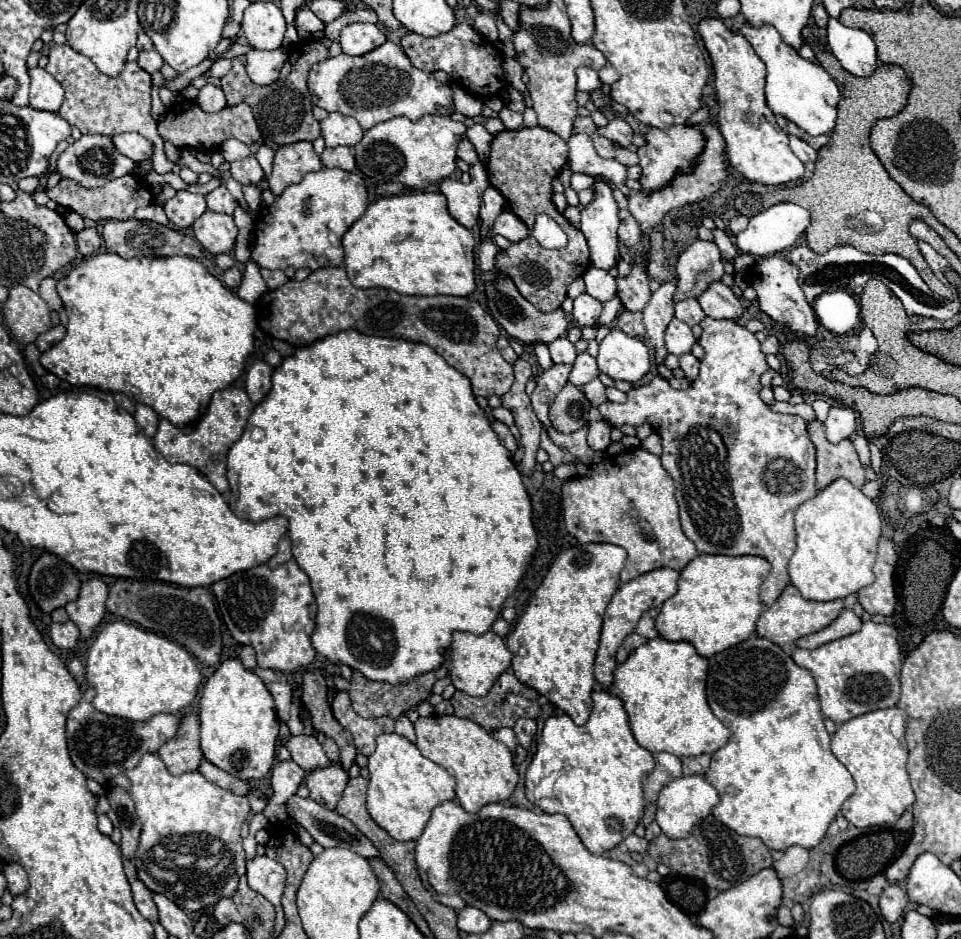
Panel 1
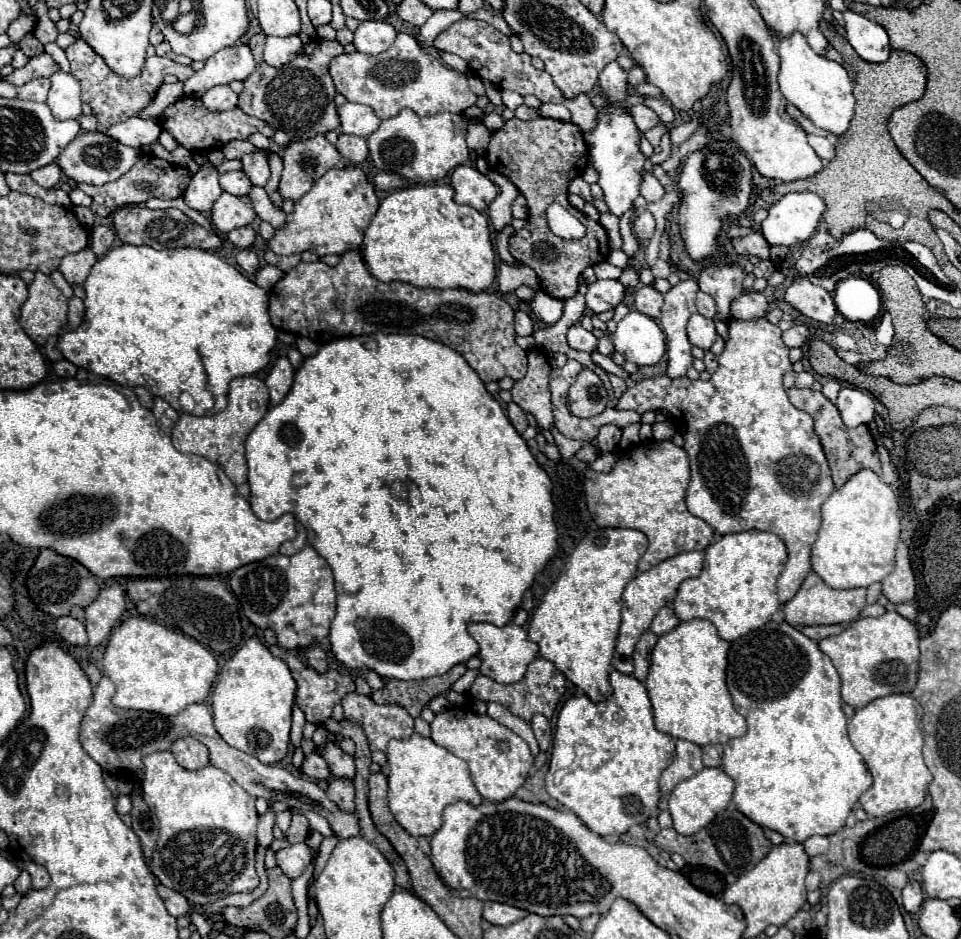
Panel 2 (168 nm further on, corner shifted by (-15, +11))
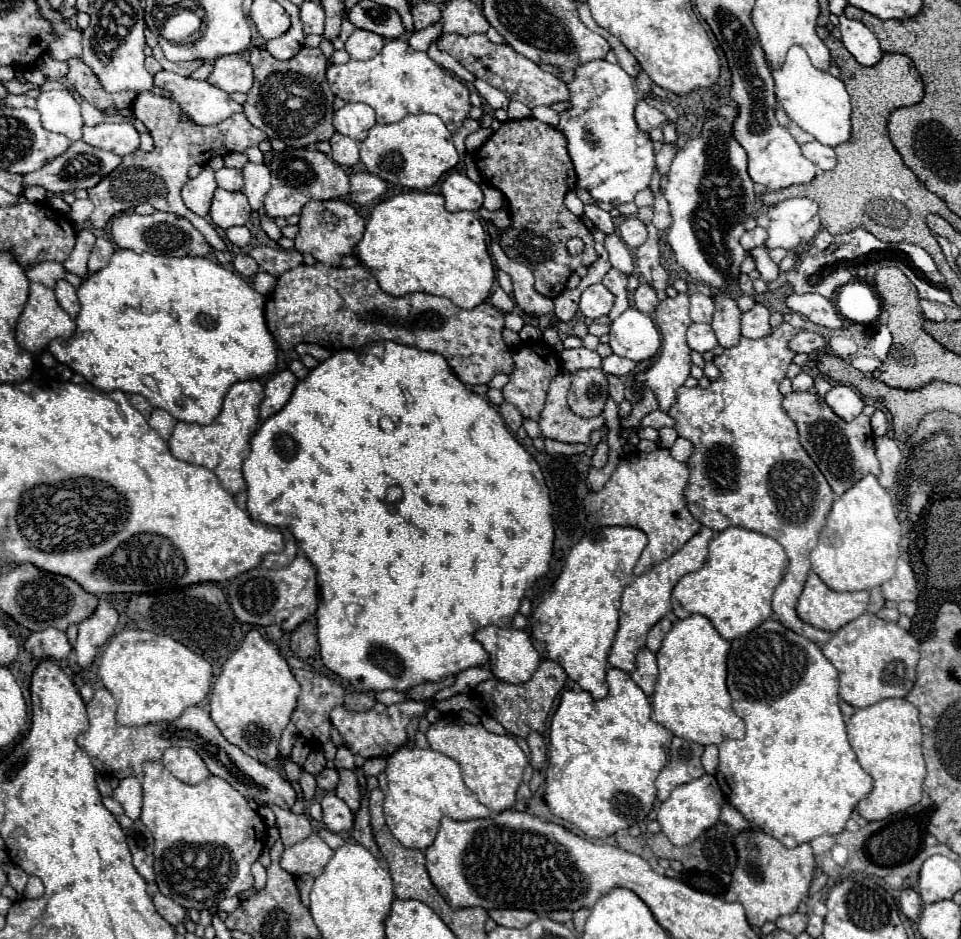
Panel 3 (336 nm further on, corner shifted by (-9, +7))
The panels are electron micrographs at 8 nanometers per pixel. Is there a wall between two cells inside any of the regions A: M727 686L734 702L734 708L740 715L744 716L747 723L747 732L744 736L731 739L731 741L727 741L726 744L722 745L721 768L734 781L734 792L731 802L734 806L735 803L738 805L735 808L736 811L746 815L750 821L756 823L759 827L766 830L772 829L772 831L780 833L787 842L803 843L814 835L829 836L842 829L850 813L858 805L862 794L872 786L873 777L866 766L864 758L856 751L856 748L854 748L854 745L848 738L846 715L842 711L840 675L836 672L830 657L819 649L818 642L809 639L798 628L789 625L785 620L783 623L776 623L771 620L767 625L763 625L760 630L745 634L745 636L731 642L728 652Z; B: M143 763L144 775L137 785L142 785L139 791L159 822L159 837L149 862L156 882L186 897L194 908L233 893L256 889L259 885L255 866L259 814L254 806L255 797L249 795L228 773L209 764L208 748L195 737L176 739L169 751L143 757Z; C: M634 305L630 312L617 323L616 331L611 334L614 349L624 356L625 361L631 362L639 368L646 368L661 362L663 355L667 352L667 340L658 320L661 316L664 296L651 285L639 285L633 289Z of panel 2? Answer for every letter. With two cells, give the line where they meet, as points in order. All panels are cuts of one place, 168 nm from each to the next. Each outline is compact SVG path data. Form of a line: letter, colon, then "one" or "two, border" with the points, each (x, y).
A: one
B: two, border (170, 750), (173, 758), (189, 770), (197, 770), (208, 764)
C: two, border (633, 308), (651, 316), (657, 321)

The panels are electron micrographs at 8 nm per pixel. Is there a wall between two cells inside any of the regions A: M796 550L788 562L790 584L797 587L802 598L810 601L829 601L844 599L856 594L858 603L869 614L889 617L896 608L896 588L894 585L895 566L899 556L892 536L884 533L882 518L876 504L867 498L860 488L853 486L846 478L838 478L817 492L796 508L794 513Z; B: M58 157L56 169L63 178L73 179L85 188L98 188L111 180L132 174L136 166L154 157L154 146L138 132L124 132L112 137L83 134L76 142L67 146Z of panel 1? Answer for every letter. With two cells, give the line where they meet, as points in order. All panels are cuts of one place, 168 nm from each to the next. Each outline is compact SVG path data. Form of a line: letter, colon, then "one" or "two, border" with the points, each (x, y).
A: two, border (883, 532), (877, 540), (872, 567), (874, 579), (856, 593)
B: two, border (112, 137), (113, 146), (120, 153), (138, 164)

